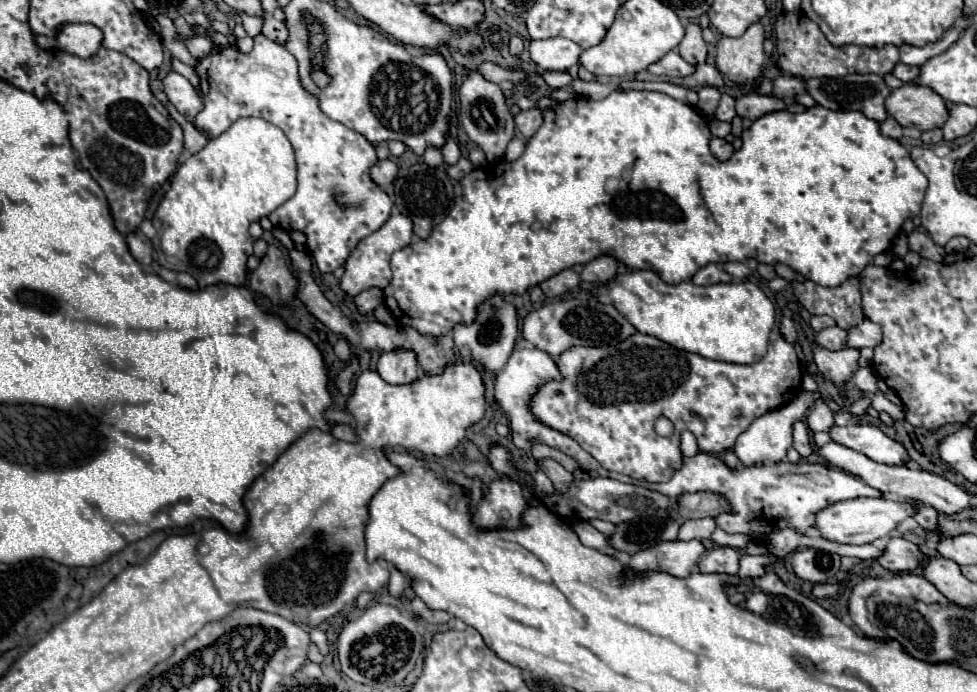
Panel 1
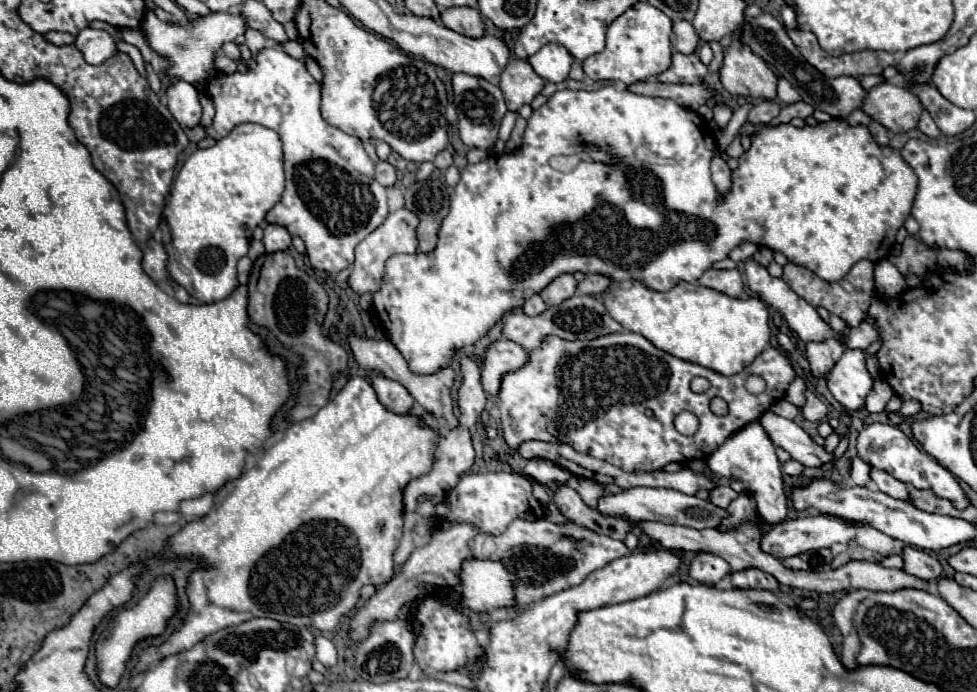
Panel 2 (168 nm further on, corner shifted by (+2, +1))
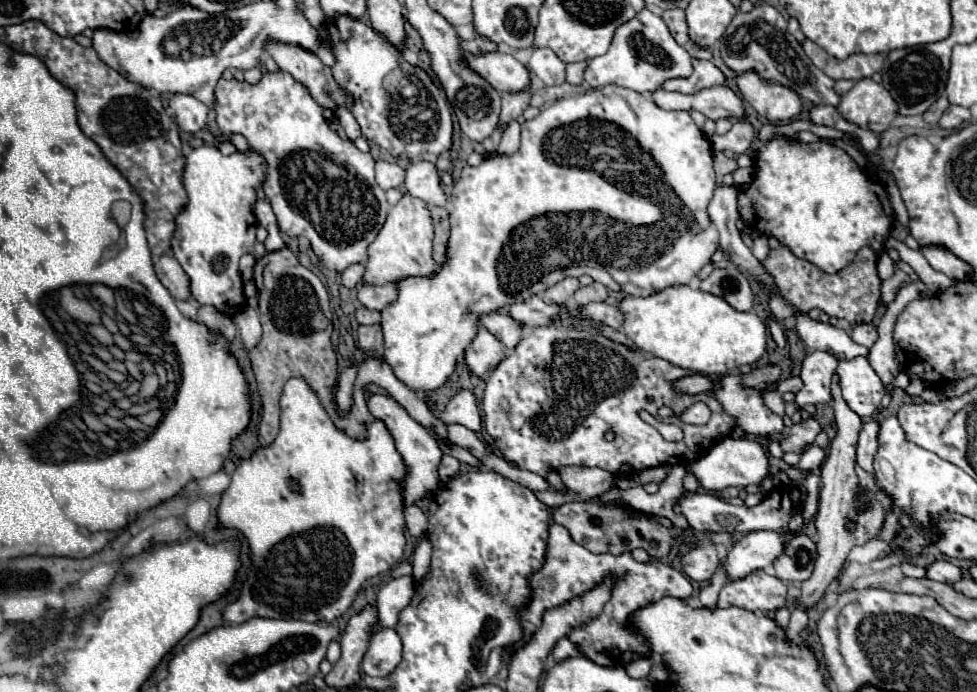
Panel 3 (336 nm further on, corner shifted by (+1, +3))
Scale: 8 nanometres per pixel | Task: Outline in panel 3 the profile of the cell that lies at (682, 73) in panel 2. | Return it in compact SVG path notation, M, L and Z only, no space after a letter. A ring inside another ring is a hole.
M694 59L694 73L686 79L670 79L662 87L666 91L678 91L678 93L696 93L698 89L708 89L714 85L724 85L726 77L724 73L712 63L712 61L698 61Z

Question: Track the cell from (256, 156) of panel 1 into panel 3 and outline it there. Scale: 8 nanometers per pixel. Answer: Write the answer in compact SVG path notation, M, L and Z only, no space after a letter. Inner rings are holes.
M202 145L198 149L192 149L192 153L186 157L184 187L188 193L188 207L176 219L178 230L176 226L171 249L190 279L192 297L202 305L212 305L220 313L230 313L234 307L246 301L238 261L242 255L252 253L254 243L257 241L258 221L254 215L254 203L256 203L256 187L264 183L264 171L266 167L264 167L262 157L252 151L248 151L246 155L236 151L234 155L226 157L216 147Z

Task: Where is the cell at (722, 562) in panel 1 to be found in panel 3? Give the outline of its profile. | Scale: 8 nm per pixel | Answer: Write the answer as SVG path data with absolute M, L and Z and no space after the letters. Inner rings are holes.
M708 543L708 545L694 545L694 547L688 549L686 555L682 555L680 565L682 565L684 573L690 579L706 581L718 569L720 559L718 559L716 547L712 543Z

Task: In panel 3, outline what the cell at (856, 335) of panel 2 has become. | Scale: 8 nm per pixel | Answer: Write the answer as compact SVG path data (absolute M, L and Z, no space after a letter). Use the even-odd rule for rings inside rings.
M862 323L862 325L854 325L850 337L852 337L852 341L856 341L856 343L870 349L878 339L878 331L876 331L876 327L872 323Z

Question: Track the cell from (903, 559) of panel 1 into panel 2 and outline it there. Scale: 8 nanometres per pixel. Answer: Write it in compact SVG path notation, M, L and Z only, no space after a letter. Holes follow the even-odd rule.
M903 547L903 571L909 575L915 575L919 579L939 579L941 577L941 565L939 561L929 555L923 549L917 547Z

